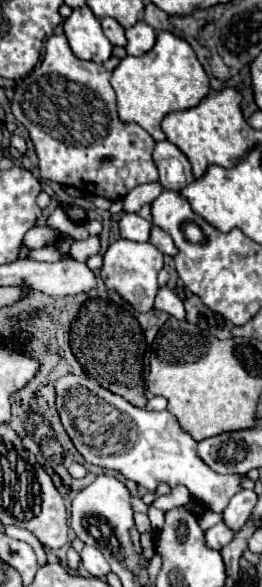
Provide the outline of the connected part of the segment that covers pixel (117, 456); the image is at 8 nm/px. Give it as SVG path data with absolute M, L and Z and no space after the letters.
M66 374L56 380L54 388L62 426L76 450L84 456L86 464L120 472L148 490L156 490L160 482L166 482L172 488L182 484L190 490L192 498L210 512L222 512L226 502L242 490L240 482L244 476L222 476L210 470L196 452L198 442L180 428L170 412L148 412L136 408L122 396L102 388L86 374Z

